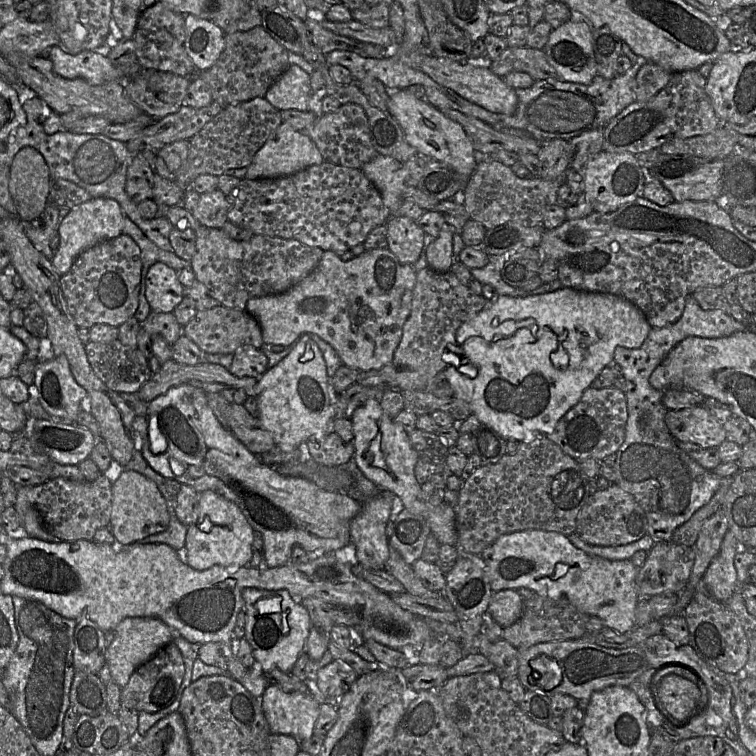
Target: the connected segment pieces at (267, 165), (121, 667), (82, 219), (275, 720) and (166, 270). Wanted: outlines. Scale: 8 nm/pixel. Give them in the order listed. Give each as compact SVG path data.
M283 121L275 135L255 154L251 164L247 167L246 179L258 180L286 177L309 166L320 165L324 161L325 159L316 144L306 133L296 130L288 122Z
M129 617L114 629L114 639L106 650L106 664L112 680L121 688L127 685L133 672L152 658L162 647L172 643L175 632L156 617Z
M94 198L70 209L67 216L60 222L58 229L60 245L52 259L57 273L63 276L81 253L101 241L120 236L123 231L124 217L121 206L115 200L108 198Z
M269 685L261 698L261 705L272 734L290 735L300 742L314 734L320 703L311 692L285 692L278 685Z
M156 262L149 268L146 298L152 311L173 312L184 295L185 289L176 270L162 262Z

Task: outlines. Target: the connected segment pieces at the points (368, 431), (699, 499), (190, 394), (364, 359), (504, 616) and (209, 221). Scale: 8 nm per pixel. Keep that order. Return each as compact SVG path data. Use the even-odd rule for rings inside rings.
M375 398L357 406L351 421L355 448L353 461L356 466L382 492L395 495L399 507L422 516L441 545L457 545L455 507L446 501L434 506L423 499L421 484L415 477L415 466L420 457L411 445L409 434L403 426L391 418L383 410L380 400Z
M689 297L677 322L662 328L652 327L641 347L637 349L622 346L615 349L614 361L621 367L627 382L625 395L628 420L624 442L616 452L613 465L616 477L613 483L631 494L643 509L647 518L647 534L626 545L606 547L590 545L577 533L573 533L568 535L568 538L576 548L608 560L631 559L637 551L649 552L656 541L671 541L674 531L710 502L722 485L722 478L703 468L682 450L671 436L665 424L668 409L662 402L663 392L655 389L649 378L669 352L685 338L721 338L747 329L745 324L731 315L720 310L704 310L693 297Z
M192 385L175 386L148 403L146 415L136 415L133 421L136 447L138 443L148 464L166 479L189 485L198 493L214 491L234 502L253 529L262 535L264 565L267 568L288 564L294 547L301 547L306 552L333 553L348 550L346 553L351 553L350 523L361 511L362 503L344 492L326 491L308 479L283 475L273 466L264 463L220 423L208 405L206 394Z
M388 247L365 251L359 256L348 261L343 261L340 256L333 251L324 251L318 265L309 275L283 293L249 299L246 304L246 312L259 322L262 329L263 342L265 344L282 345L287 347L296 343L305 334L314 334L326 341L335 349L345 366L359 371L380 369L392 361L394 353L400 344L404 324L411 313L416 277L417 272L414 266L400 262Z
M505 589L492 595L487 617L493 619L503 628L516 622L522 615L525 600L516 589Z
M219 189L201 194L192 216L203 226L221 229L228 221L230 198Z

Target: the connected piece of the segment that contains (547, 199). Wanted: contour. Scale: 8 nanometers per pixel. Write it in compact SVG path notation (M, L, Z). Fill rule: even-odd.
M483 157L466 185L461 202L470 215L470 220L481 223L487 230L506 223L519 223L523 226L543 225L549 208L557 204L558 191L566 183L566 175L555 180L542 178L520 178L514 171L492 157Z

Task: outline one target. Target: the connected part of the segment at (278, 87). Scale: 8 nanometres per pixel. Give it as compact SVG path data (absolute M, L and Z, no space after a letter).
M297 64L290 65L268 89L265 98L277 109L317 109L311 89L311 75Z

